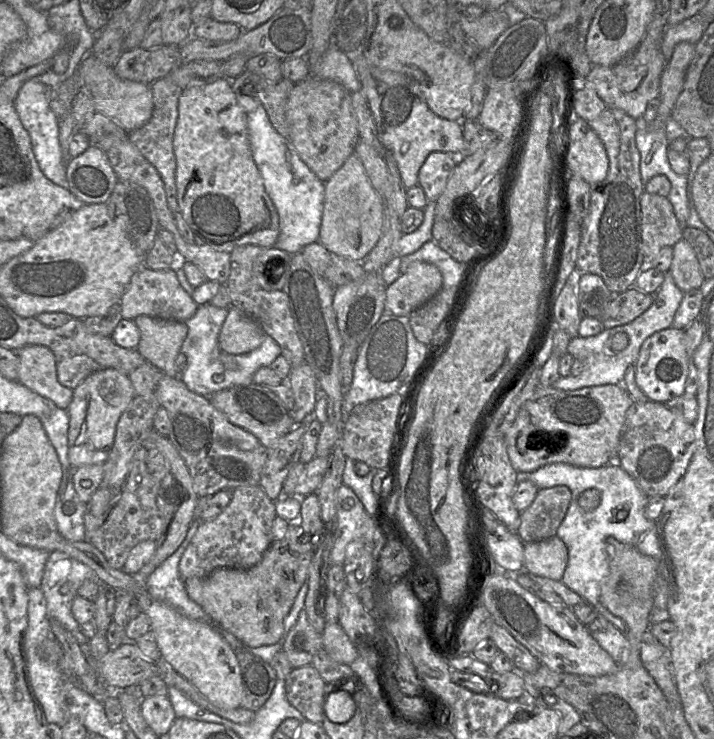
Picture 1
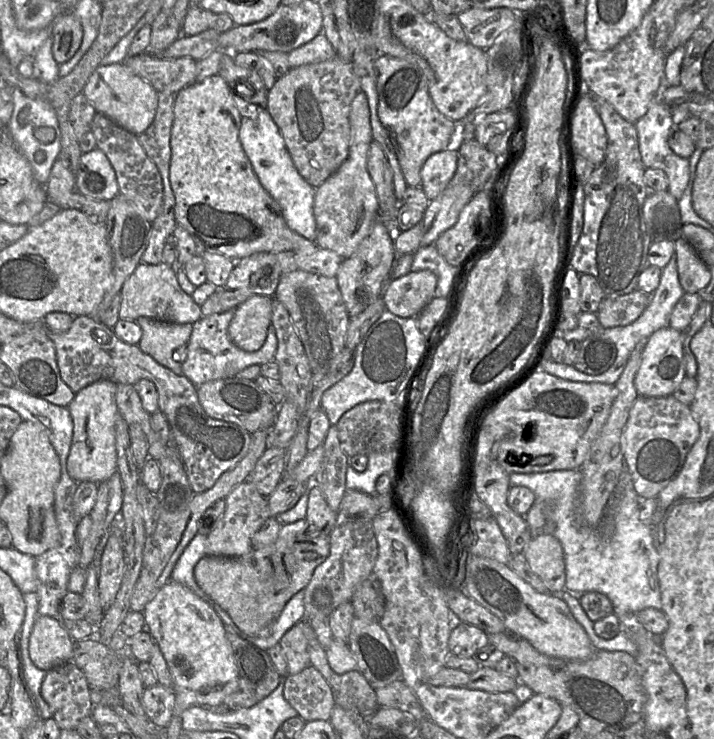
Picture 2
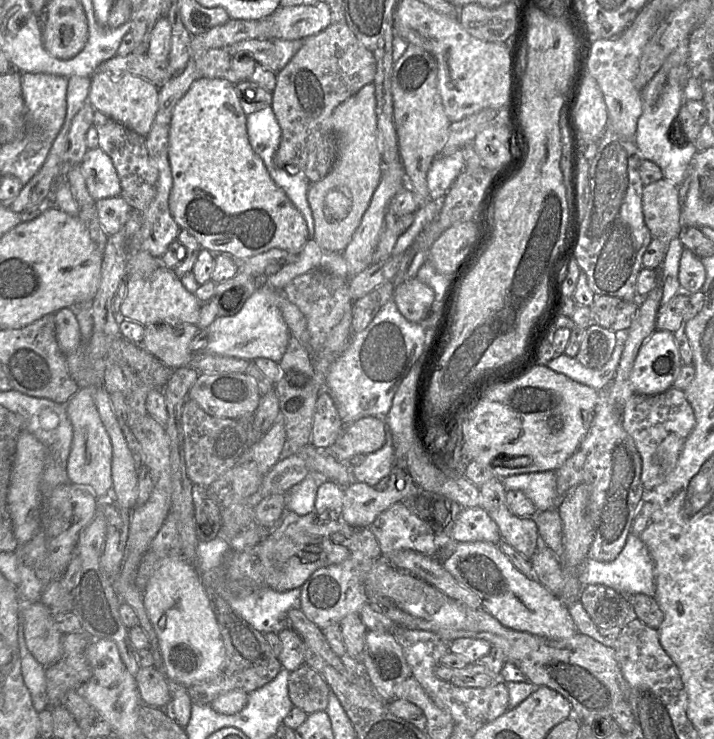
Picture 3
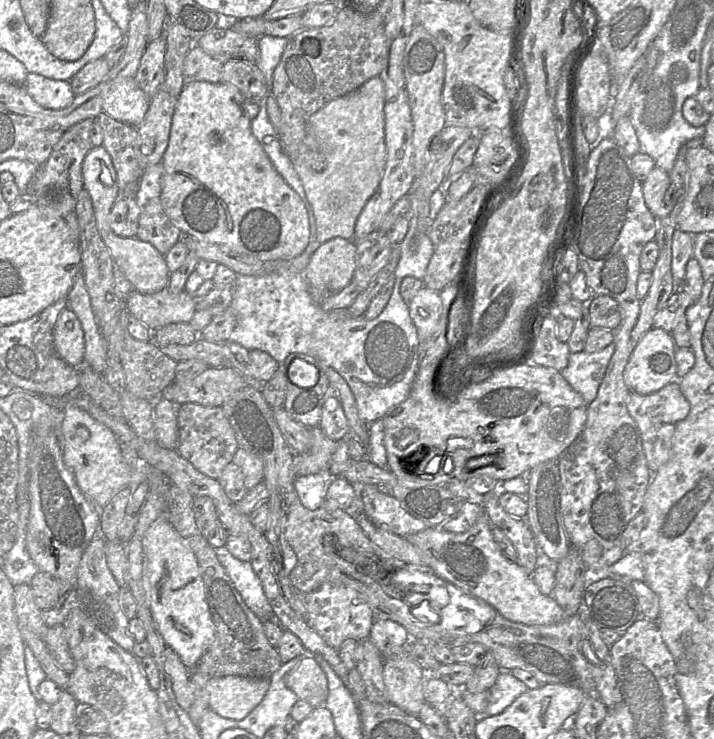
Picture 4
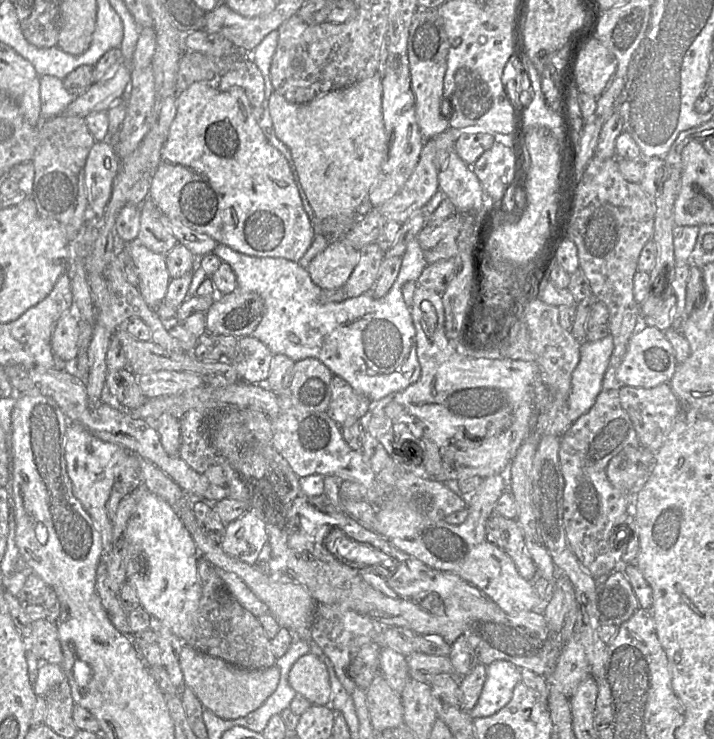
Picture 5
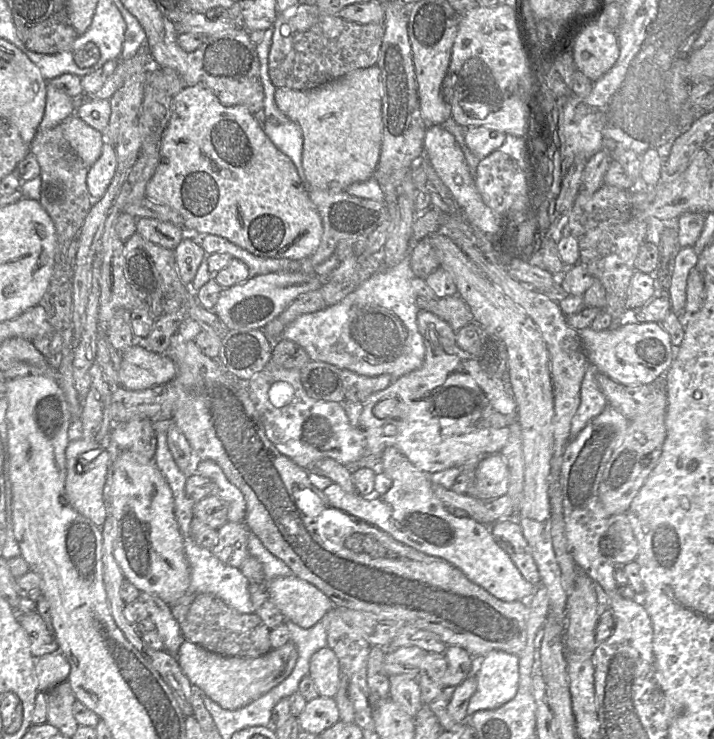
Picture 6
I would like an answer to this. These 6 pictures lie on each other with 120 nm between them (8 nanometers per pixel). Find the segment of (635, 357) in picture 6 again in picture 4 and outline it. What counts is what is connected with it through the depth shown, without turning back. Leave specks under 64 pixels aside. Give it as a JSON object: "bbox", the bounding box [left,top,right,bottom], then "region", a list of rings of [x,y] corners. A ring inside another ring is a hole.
{"bbox":[624,327,676,395],"region":[[[653,327],[634,345],[624,369],[624,382],[631,392],[647,395],[661,390],[676,379],[676,345],[671,333]]]}

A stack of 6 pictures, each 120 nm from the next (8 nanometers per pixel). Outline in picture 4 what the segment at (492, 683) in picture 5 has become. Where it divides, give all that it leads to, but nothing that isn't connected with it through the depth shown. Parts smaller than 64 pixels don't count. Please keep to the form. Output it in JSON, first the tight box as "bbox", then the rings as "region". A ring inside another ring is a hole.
{"bbox":[483,670,529,716],"region":[[[502,670],[496,683],[489,690],[489,702],[483,716],[496,716],[504,712],[529,688],[510,671]]]}

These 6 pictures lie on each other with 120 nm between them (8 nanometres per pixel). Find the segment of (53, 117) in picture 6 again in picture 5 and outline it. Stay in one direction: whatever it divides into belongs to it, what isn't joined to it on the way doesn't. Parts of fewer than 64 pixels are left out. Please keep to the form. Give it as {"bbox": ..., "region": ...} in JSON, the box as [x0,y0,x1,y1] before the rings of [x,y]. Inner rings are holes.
{"bbox":[39,75,76,120],"region":[[[45,75],[41,76],[39,81],[42,120],[63,114],[66,108],[76,99],[65,89],[61,79]]]}

